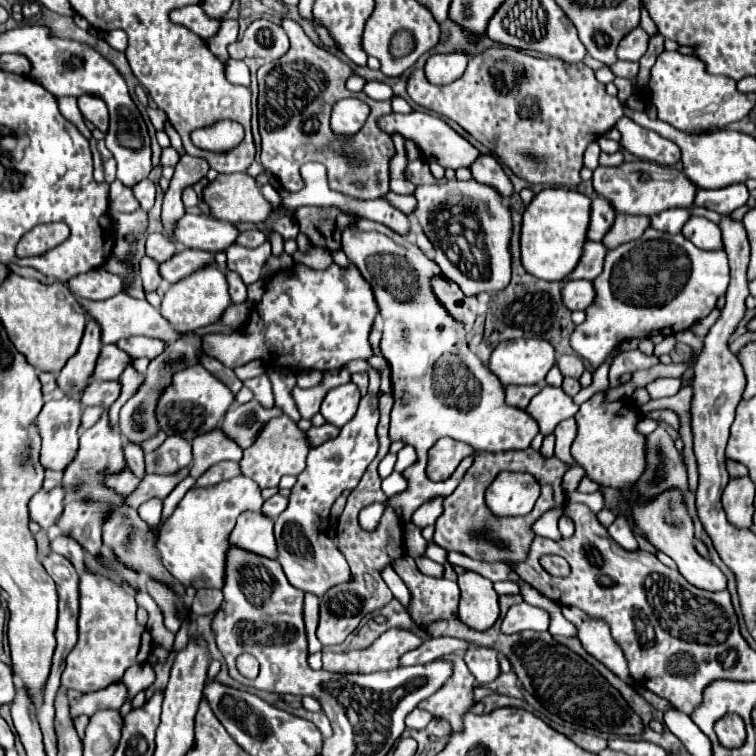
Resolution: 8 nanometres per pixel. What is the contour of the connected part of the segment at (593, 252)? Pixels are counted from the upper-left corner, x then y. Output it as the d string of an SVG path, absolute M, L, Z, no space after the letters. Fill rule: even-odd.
M588 241L586 249L584 249L584 257L580 259L580 265L574 269L572 277L568 277L568 279L588 279L588 281L594 281L602 273L606 253L608 253L608 249L602 243Z

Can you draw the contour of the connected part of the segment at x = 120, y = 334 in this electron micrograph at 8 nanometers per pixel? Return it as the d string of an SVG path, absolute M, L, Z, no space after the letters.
M126 291L106 299L106 301L90 301L90 299L82 299L80 301L86 315L90 319L94 319L100 325L102 331L102 343L116 343L124 337L132 337L132 335L144 335L144 337L156 337L162 341L176 341L176 333L172 333L172 325L168 325L168 321L164 321L164 317L160 315L158 309L154 309L146 299L134 299L132 295L128 295Z

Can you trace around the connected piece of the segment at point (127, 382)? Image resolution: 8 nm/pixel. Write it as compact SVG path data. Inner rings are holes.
M130 365L130 367L122 373L122 377L118 379L118 381L122 383L122 393L120 393L120 397L116 399L116 403L112 403L112 407L110 407L110 413L112 413L112 425L116 425L116 413L120 411L120 405L124 405L126 397L130 397L132 393L136 393L136 385L140 385L142 377L144 377L144 375L136 373L136 369Z

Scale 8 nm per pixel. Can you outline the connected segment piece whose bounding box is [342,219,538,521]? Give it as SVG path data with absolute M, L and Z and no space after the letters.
M360 219L342 233L342 249L372 287L384 319L380 347L392 369L396 399L390 417L390 439L404 441L418 453L418 461L404 471L408 489L388 501L404 521L410 521L412 513L428 499L436 495L448 497L474 461L474 457L464 457L446 481L430 481L426 477L428 449L440 437L464 441L476 451L498 453L504 449L528 449L538 433L538 425L526 411L506 405L500 379L468 349L464 325L446 311L432 291L432 277L442 275L442 271L414 241L410 243L404 235L376 221Z

